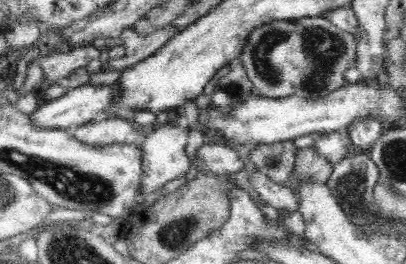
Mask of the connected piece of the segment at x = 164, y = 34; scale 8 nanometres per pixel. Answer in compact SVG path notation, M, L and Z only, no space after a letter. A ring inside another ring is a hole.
M167 25L148 35L139 35L133 27L126 28L120 34L126 48L126 55L121 58L105 61L101 64L99 72L117 70L123 71L127 67L141 62L144 58L155 54L162 46L165 46L173 36L177 34L177 29L173 25ZM108 64L109 68L105 65Z

